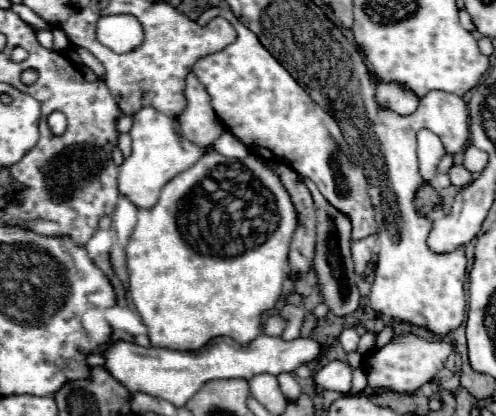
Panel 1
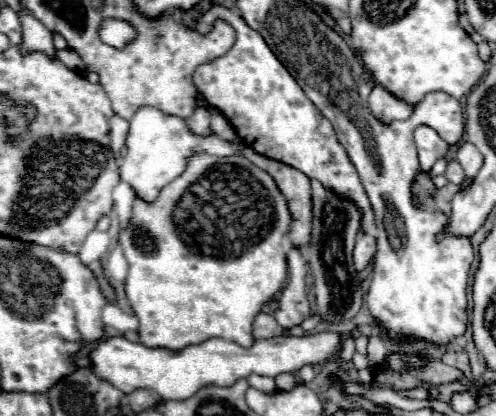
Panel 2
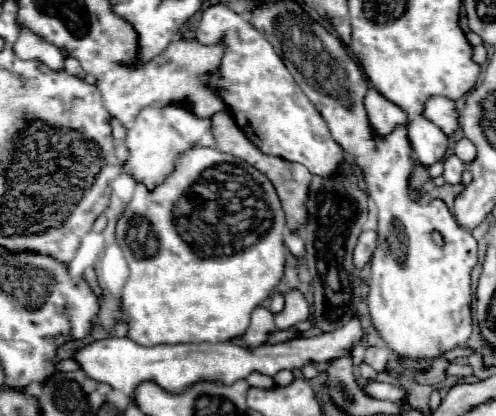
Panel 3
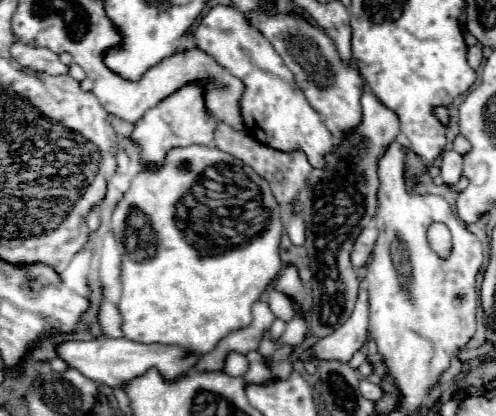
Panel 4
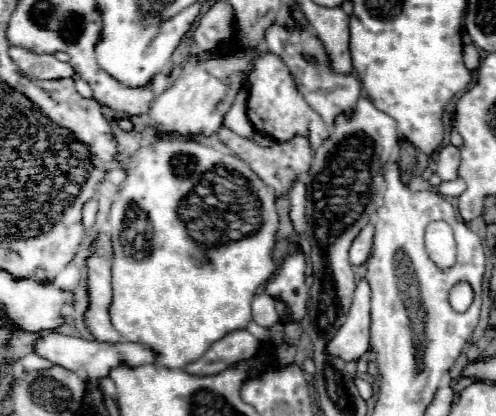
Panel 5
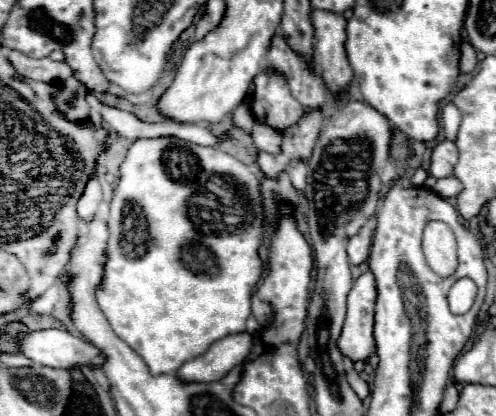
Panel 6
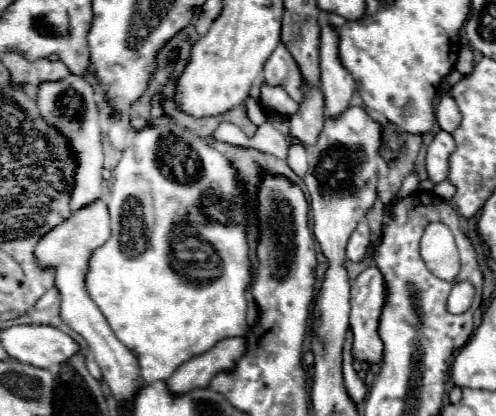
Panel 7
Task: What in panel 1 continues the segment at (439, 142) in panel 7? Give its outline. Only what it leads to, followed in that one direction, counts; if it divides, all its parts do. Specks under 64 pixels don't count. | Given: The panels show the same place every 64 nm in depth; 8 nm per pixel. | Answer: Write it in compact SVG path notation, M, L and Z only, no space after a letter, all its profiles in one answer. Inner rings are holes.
M452 166L448 176L454 186L468 186L472 182L472 172L468 172L464 166Z

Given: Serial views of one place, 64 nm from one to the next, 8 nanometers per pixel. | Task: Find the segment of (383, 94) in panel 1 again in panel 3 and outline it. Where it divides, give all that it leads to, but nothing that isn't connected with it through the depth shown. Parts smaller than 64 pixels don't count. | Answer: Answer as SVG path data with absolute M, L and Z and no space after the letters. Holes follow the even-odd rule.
M376 88L368 90L364 104L366 104L370 124L380 136L390 134L394 130L394 126L404 124L408 120L408 116L404 116L404 110L396 108L396 104L392 104L390 100L384 100L384 96L380 96L380 92L376 92Z

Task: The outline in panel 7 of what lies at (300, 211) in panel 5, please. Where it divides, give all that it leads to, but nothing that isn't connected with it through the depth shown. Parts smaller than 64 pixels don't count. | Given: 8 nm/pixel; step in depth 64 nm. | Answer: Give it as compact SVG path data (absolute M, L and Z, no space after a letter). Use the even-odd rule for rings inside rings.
M288 138L288 142L290 142L290 148L288 148L288 160L286 160L286 162L288 162L288 166L296 172L298 178L304 178L304 172L306 172L306 168L308 168L308 160L306 160L308 152L306 152L304 146L300 146L298 140Z

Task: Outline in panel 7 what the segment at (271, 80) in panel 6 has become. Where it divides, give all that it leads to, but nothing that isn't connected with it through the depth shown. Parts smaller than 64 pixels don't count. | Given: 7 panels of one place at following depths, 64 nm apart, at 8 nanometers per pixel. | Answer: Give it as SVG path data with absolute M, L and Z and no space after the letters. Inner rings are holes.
M268 84L260 86L260 106L270 114L288 116L288 118L296 114L296 108L300 108L300 104L292 100L284 92L284 88L268 88Z

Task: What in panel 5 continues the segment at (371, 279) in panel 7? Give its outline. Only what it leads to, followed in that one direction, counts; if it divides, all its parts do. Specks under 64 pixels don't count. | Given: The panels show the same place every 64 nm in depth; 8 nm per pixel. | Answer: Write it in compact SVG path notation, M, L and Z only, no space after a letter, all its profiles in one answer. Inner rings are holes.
M360 280L350 314L348 314L348 322L344 322L338 334L326 344L326 354L338 356L344 362L350 362L350 360L358 360L368 350L368 346L370 346L370 286L366 280Z

